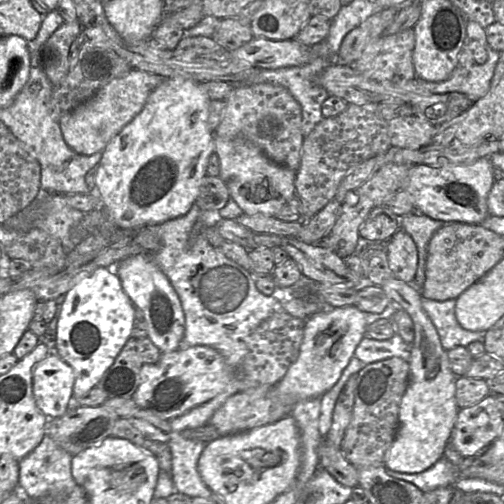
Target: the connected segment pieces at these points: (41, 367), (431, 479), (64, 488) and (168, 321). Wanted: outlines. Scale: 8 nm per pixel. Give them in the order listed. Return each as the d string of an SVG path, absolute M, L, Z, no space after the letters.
M50 352L33 370L33 396L48 418L62 416L71 405L75 372L58 354Z
M442 457L430 468L420 473L402 473L387 467L386 473L391 477L409 482L423 493L426 493L440 487L453 486L459 476L461 468L473 465L474 458L475 457L463 457L460 465L454 465Z
M45 434L39 445L18 462L18 489L27 500L45 499L47 496L67 496L77 485L71 472L72 457L50 435Z
M143 254L130 256L119 262L116 274L133 305L142 311L150 340L162 353L178 350L185 333L185 315L179 296L168 277L150 255Z

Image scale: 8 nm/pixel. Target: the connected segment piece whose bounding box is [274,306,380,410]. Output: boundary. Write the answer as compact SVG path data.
M355 306L323 309L309 316L297 360L274 387L276 397L292 410L295 403L320 397L329 391L354 356L357 346L366 335L367 327L379 317Z

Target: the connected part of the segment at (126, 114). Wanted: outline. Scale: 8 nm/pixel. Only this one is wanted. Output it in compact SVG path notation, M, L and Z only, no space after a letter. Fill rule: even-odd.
M132 69L101 87L90 99L65 113L58 121L63 139L77 154L102 152L107 144L143 109L149 95L164 80L160 75Z

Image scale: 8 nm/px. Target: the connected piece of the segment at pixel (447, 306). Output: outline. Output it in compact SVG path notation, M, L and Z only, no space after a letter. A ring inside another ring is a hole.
M456 299L422 300L422 309L432 321L440 343L447 352L457 346L467 347L474 341L483 342L486 331L469 331L460 326L455 316Z

